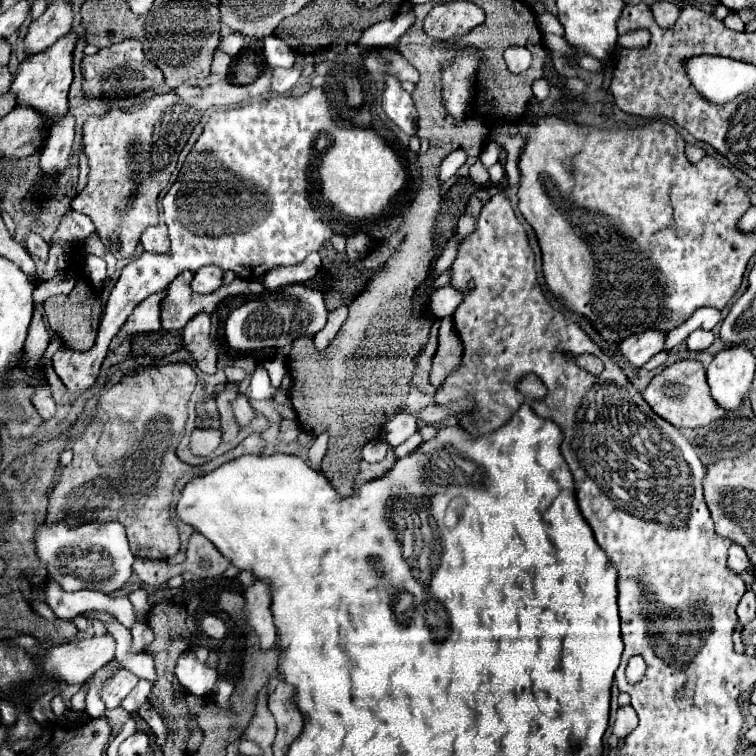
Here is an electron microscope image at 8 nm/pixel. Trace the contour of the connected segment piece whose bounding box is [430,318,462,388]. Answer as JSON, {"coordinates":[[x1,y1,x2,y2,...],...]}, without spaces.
{"coordinates":[[442,318,440,324,440,346,434,356,434,366,430,374,430,382,438,388,462,362,462,344,458,334,454,332,452,318]]}

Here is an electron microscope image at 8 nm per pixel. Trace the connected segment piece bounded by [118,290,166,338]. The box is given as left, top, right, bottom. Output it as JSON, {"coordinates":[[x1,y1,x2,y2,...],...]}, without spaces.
{"coordinates":[[166,290,164,292,156,292,152,296,148,296,146,300,142,300,134,312,130,314,130,318,126,320,124,328,120,330,120,338,124,336,132,336,132,334,140,334,140,332,158,332,162,328,160,324,160,304,166,298]]}

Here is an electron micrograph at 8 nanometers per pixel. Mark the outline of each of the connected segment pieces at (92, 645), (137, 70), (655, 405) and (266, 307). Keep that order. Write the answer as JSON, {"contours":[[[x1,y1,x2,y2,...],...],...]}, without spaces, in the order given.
{"contours":[[[110,634,84,638,76,644,62,644,48,650,42,670,68,684,82,684,114,658,114,650,116,642]],[[124,40,110,48,100,50,94,56,86,56,82,62,82,74,84,74,84,94,86,96,132,96,140,94,142,90,160,86,164,82,162,70,154,66,142,50,140,40]],[[680,360,666,366,652,378,642,396,660,418,668,420,676,428,700,428,726,414,726,410,712,400,710,388,706,384,706,370,698,360]],[[290,284,276,292,268,292,258,300,246,302,232,310,226,320,226,340,234,350,258,350,258,348,280,348,292,344,298,338,314,338,328,320,324,294,304,284]]]}

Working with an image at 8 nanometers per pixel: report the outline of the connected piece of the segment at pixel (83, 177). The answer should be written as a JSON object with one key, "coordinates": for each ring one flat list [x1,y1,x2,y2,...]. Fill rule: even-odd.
{"coordinates":[[82,148,82,152,80,152,80,172,78,172,78,188,76,188,76,192,68,192,70,196,78,196,82,190,84,190,84,186,86,186,86,180,88,180,88,162,86,162,86,154,84,154,84,148]]}

